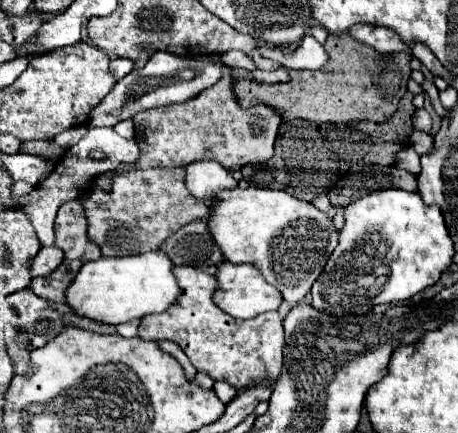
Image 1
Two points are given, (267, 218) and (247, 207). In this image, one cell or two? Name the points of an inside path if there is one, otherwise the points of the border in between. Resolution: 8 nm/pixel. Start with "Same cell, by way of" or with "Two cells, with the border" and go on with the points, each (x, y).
Same cell, by way of (257, 214)

